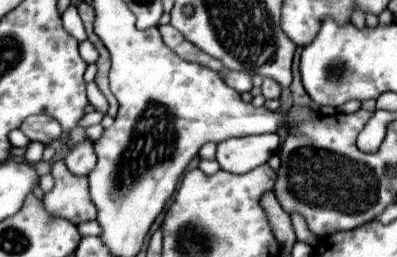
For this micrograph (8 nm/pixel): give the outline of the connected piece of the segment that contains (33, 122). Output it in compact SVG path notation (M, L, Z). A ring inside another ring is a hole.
M40 114L40 116L28 116L24 120L24 124L20 126L20 130L30 138L30 140L38 140L42 144L50 144L54 140L58 140L62 136L62 128L60 124L56 124L54 118Z

